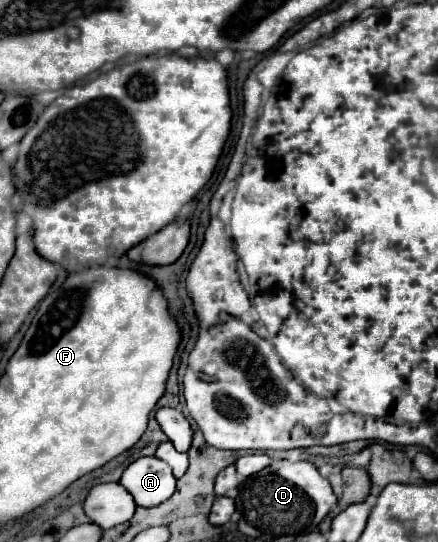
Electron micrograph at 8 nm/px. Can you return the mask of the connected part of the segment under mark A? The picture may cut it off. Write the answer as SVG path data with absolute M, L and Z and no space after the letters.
M156 456L138 458L132 462L124 474L120 484L134 496L138 506L158 506L168 500L176 490L176 478L166 462Z

